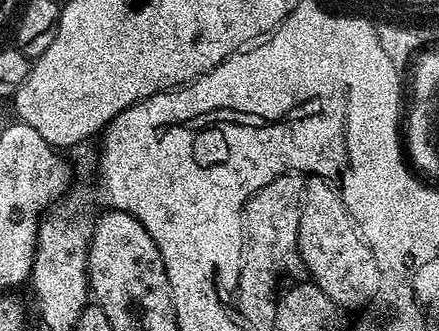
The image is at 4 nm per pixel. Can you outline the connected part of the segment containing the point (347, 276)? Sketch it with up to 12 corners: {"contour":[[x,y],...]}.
{"contour":[[310,177],[297,256],[339,310],[384,276],[337,188]]}

